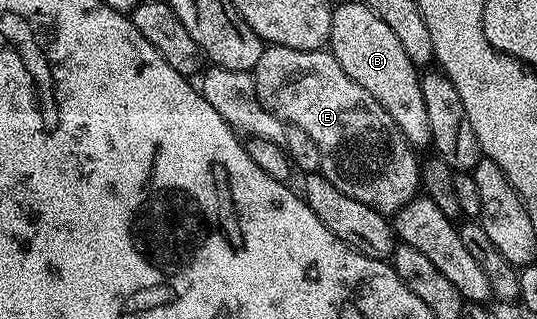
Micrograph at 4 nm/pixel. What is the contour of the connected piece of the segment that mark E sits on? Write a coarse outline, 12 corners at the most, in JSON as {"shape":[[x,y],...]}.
{"shape":[[269,45],[258,100],[319,145],[320,173],[396,216],[419,156],[328,49]]}

